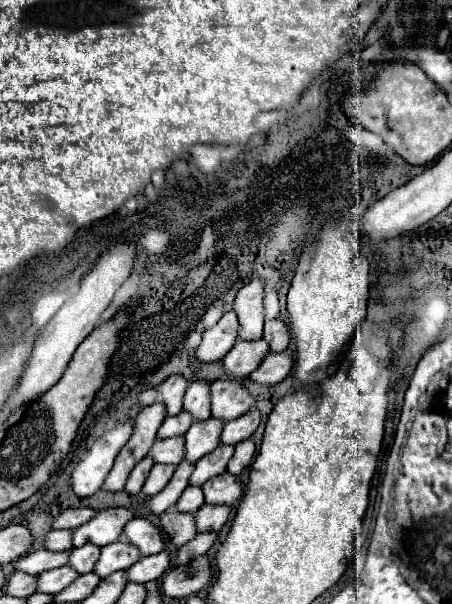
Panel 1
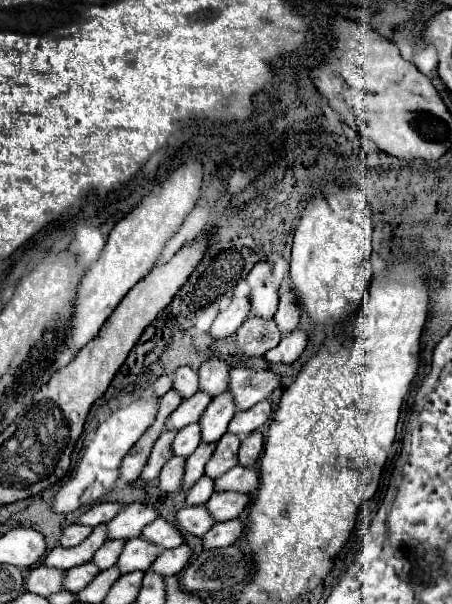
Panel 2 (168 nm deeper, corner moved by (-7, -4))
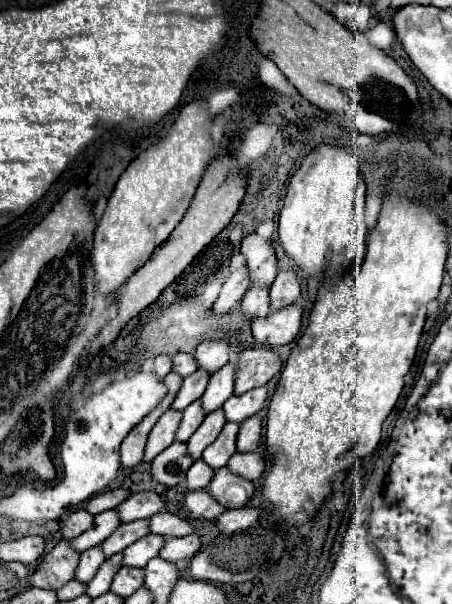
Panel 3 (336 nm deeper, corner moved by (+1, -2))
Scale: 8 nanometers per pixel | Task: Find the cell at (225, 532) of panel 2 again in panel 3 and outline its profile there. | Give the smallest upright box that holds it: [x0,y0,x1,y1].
[218,507,260,533]

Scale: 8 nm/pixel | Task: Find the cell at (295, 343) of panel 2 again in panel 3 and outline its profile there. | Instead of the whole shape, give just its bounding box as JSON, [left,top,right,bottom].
[252,301,302,347]

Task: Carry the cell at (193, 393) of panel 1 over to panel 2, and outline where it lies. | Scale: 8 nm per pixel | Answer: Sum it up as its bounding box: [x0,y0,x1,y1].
[200,359,230,399]

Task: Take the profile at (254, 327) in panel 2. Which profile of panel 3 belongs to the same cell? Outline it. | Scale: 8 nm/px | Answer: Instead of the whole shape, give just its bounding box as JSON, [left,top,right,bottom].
[242,285,270,319]

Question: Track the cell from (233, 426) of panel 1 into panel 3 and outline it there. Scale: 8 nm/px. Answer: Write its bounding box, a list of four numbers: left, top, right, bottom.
[222,385,268,423]

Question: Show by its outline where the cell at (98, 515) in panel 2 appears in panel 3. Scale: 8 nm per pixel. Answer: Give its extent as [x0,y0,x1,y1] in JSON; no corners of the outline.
[86,487,130,515]

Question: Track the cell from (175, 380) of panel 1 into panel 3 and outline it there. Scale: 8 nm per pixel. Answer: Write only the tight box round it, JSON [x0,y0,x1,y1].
[172,353,196,377]

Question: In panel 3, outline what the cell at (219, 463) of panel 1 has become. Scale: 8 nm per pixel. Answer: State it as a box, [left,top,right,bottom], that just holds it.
[202,423,240,469]

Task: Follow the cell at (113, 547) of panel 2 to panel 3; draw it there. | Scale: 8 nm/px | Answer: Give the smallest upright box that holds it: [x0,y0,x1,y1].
[102,519,150,557]

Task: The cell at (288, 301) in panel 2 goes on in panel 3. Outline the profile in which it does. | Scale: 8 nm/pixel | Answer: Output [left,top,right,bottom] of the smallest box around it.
[270,269,300,309]

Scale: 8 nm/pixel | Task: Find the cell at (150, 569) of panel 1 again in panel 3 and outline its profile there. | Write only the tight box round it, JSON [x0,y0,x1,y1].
[160,533,200,561]

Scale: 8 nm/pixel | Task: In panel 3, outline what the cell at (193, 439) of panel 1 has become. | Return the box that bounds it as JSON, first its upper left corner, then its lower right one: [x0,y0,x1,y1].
[202,361,236,413]

